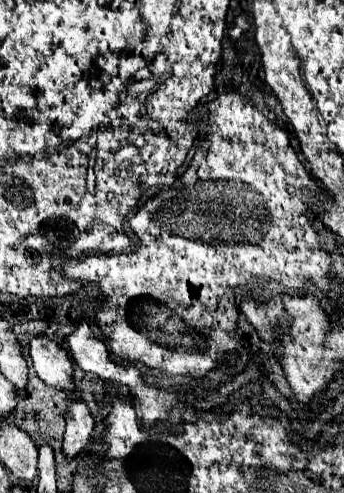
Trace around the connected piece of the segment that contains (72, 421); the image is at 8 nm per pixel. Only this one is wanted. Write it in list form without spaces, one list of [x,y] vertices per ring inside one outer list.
[[[72,401],[66,413],[66,431],[62,451],[66,459],[80,459],[94,439],[94,419],[84,401]]]

